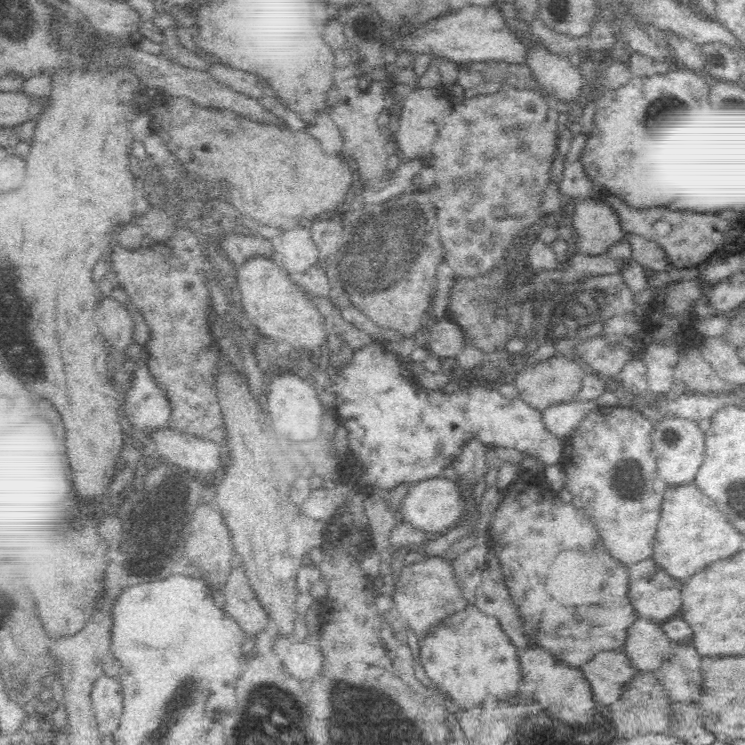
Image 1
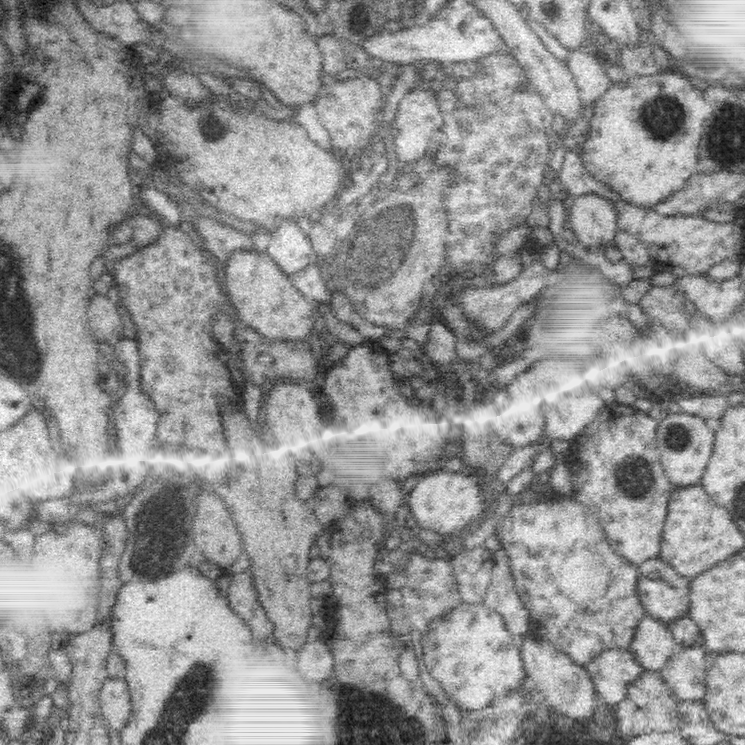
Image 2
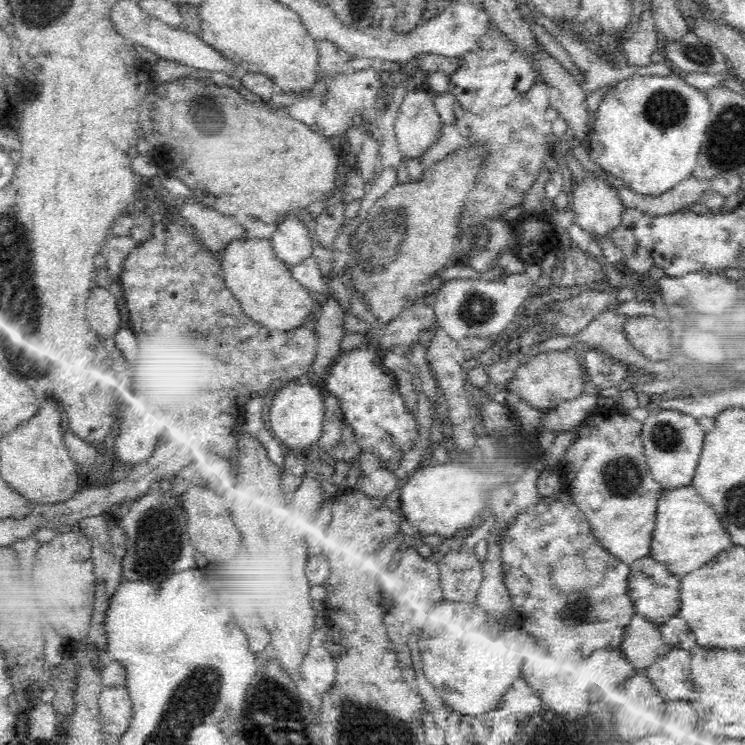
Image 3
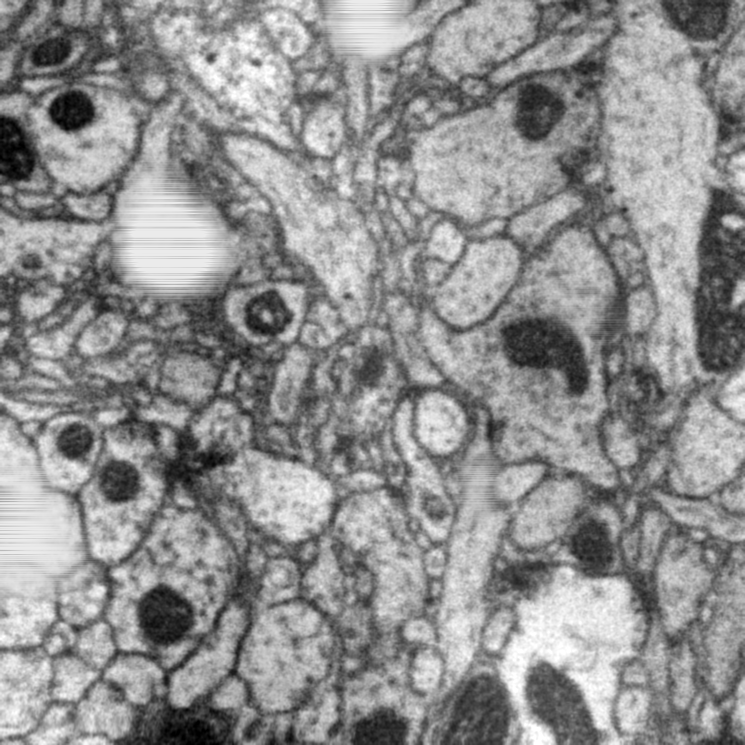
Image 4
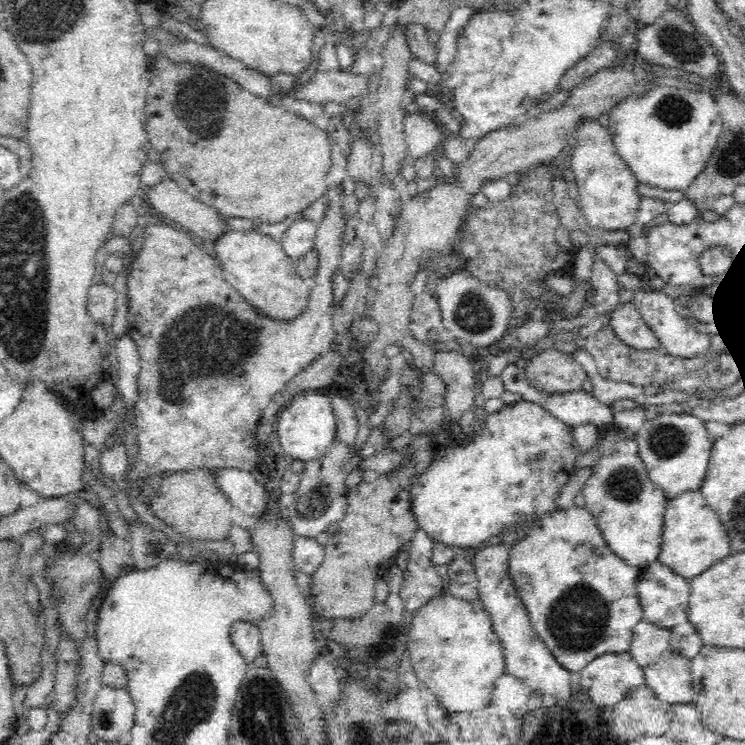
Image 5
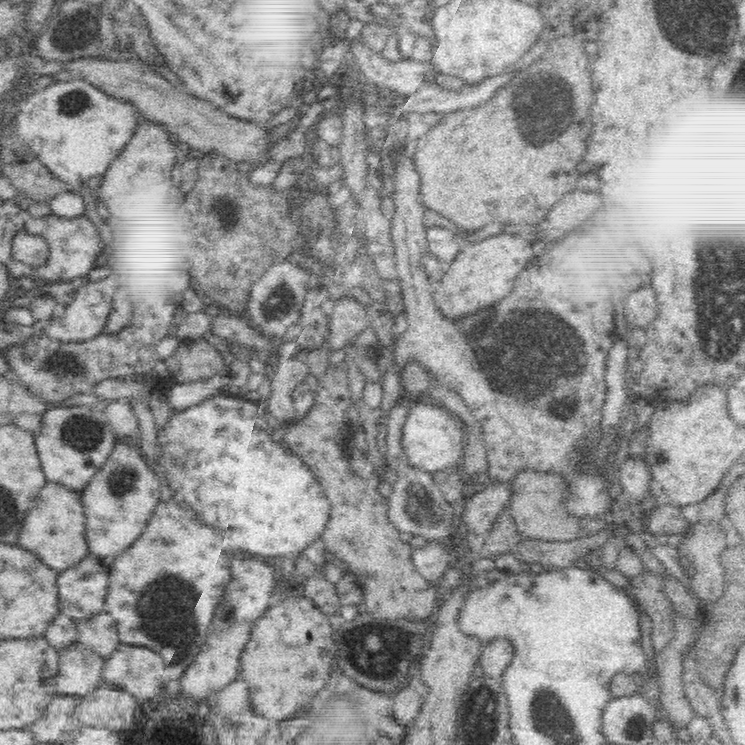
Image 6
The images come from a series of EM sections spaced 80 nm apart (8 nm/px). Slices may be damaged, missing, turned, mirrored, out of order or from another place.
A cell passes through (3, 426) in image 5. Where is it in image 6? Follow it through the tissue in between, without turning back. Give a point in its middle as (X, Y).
(692, 444)

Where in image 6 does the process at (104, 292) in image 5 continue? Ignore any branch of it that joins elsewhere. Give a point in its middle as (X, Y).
(639, 306)

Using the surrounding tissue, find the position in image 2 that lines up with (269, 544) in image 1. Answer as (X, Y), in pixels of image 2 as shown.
(275, 542)

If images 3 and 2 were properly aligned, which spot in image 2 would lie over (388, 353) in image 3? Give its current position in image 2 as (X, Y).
(387, 358)

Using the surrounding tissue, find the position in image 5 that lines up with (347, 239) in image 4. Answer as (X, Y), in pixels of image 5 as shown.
(397, 239)

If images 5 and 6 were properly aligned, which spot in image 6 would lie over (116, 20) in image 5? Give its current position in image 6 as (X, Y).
(624, 29)

